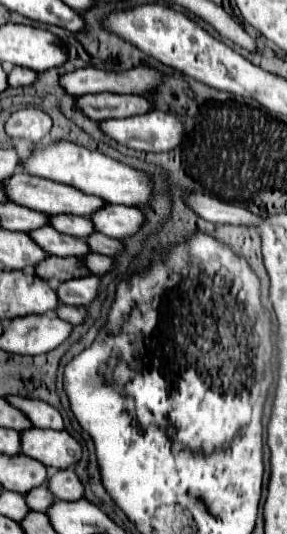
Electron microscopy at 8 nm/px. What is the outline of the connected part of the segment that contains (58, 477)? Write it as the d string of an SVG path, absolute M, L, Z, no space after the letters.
M59 469L55 471L49 479L47 479L47 489L53 493L53 497L57 499L81 499L83 497L83 485L77 479L73 469Z

